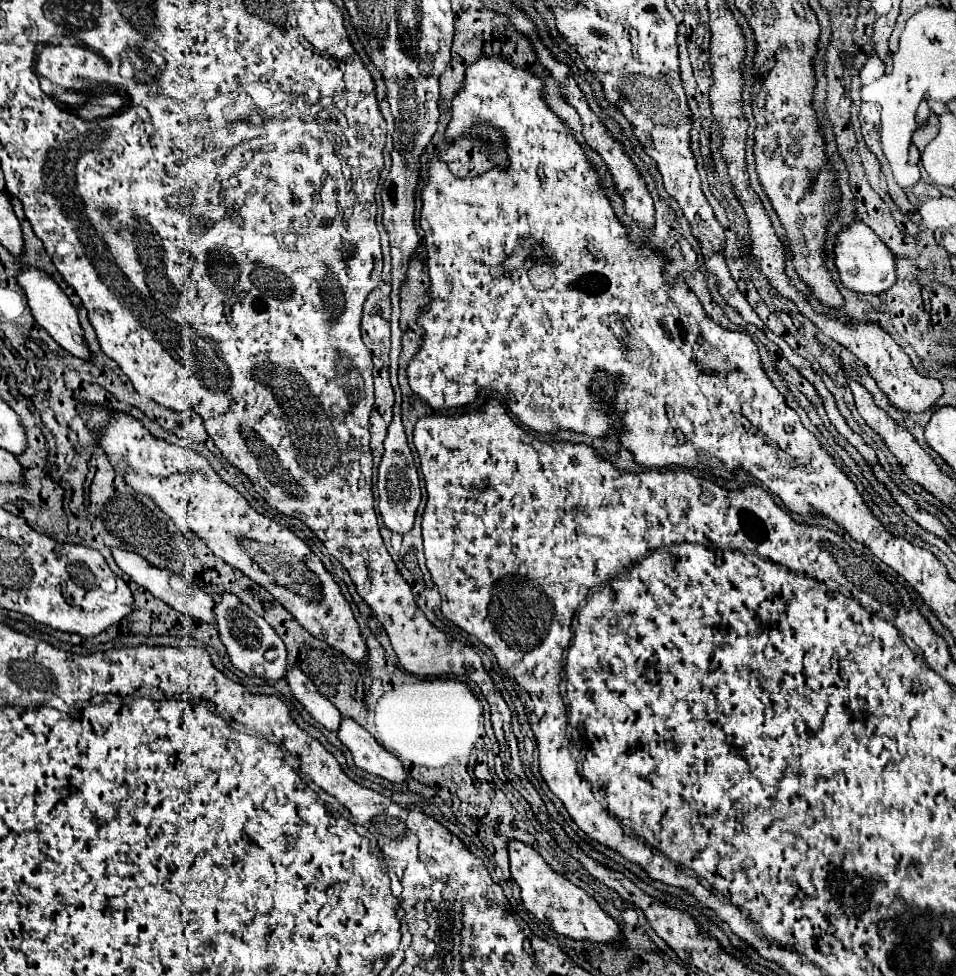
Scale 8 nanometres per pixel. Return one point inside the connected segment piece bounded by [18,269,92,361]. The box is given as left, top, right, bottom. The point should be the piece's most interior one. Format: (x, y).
(53, 311)

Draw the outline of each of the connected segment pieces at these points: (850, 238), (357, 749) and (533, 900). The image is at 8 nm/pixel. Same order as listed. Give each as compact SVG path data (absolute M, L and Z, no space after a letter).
M854 219L846 229L836 235L834 243L834 265L838 269L840 281L846 289L856 293L884 293L896 281L896 263L892 251L884 241L860 219Z
M344 719L338 731L338 739L350 749L354 757L354 765L366 773L378 775L390 783L404 783L410 779L410 775L404 771L400 759L380 747L376 739L360 727L352 719Z
M510 841L508 853L510 853L512 879L520 887L520 899L524 907L530 913L534 913L542 923L550 925L558 935L564 935L576 941L610 943L610 945L620 945L624 941L620 925L600 909L596 899L592 899L584 889L576 887L560 873L552 871L532 847L520 841Z

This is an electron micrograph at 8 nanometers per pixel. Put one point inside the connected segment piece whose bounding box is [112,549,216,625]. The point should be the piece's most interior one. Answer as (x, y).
(188, 598)

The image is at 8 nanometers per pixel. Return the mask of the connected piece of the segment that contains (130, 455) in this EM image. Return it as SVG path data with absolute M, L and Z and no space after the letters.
M80 405L78 413L96 433L100 433L100 445L116 473L120 473L134 491L152 497L180 531L186 533L190 529L214 555L270 591L274 599L278 599L316 639L340 647L340 651L354 663L366 663L368 645L360 635L360 627L348 601L318 555L300 537L288 527L256 513L250 503L234 487L224 483L210 463L196 451L152 437L138 419L126 413L116 415L96 405Z

